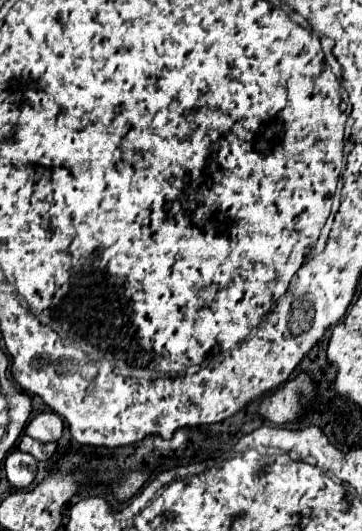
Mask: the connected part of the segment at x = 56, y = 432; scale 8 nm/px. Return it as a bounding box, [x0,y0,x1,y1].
[25,413,63,443]

